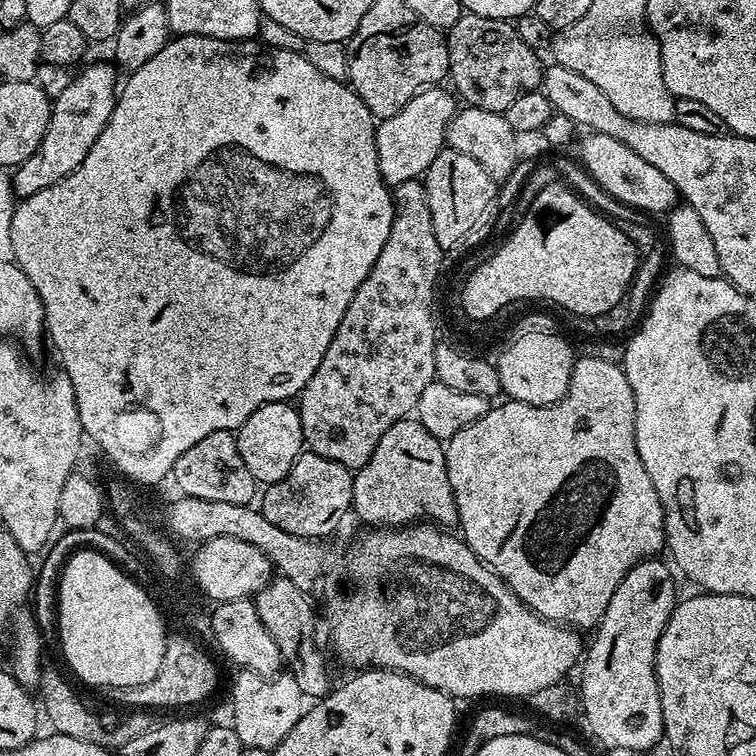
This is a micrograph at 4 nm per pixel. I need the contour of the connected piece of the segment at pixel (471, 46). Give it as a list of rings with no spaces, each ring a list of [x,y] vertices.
[[[461,14],[458,22],[447,29],[446,39],[447,79],[452,80],[455,95],[465,105],[503,114],[519,96],[540,88],[541,57],[536,50],[522,42],[509,21]]]

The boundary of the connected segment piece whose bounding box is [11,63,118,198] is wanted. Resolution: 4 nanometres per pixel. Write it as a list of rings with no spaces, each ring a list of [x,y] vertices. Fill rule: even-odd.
[[[109,64],[81,67],[81,72],[54,96],[50,122],[46,126],[46,134],[42,134],[40,151],[35,156],[26,158],[26,162],[16,165],[11,173],[12,191],[17,197],[38,194],[38,190],[54,186],[54,182],[66,178],[74,170],[78,170],[78,166],[82,166],[82,158],[86,158],[86,154],[90,154],[90,146],[98,142],[98,134],[102,134],[102,130],[110,122],[110,114],[116,105],[117,69]]]

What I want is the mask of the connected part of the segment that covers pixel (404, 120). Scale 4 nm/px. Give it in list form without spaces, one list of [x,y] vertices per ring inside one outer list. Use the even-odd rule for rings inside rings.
[[[429,86],[419,92],[398,114],[379,121],[376,125],[378,170],[384,183],[395,186],[407,180],[423,177],[425,170],[438,158],[446,146],[448,124],[458,111],[458,100],[447,87]]]

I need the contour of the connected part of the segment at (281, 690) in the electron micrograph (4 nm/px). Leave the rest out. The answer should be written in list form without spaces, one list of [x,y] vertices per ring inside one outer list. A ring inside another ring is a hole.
[[[247,670],[235,673],[236,681],[232,684],[230,701],[234,706],[234,724],[232,728],[237,732],[242,744],[254,750],[272,749],[298,726],[298,718],[306,710],[306,697],[302,690],[298,690],[298,682],[291,674],[277,674],[273,677],[259,676]]]

